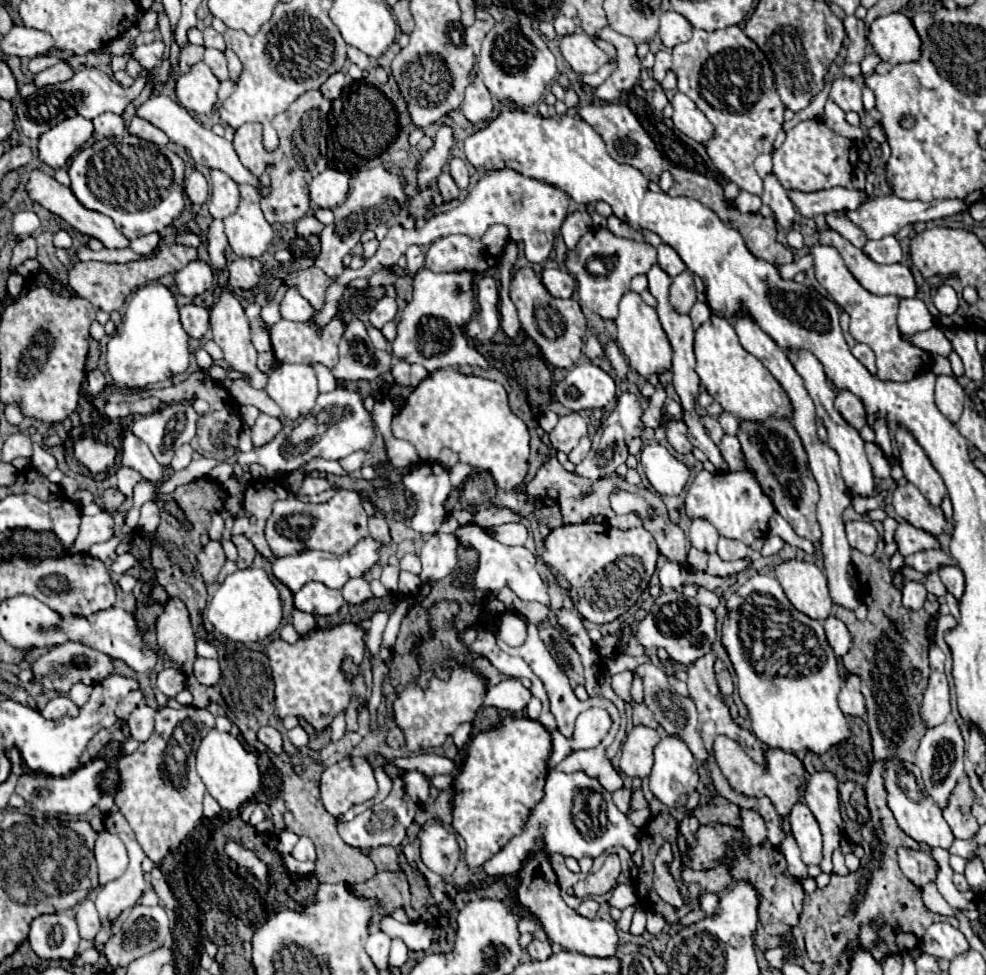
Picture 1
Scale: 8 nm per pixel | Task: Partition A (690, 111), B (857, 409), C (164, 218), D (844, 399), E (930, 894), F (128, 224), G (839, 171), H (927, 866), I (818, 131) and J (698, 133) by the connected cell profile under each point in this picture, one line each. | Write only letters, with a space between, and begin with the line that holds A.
A J
B D
C F
E
G I
H

